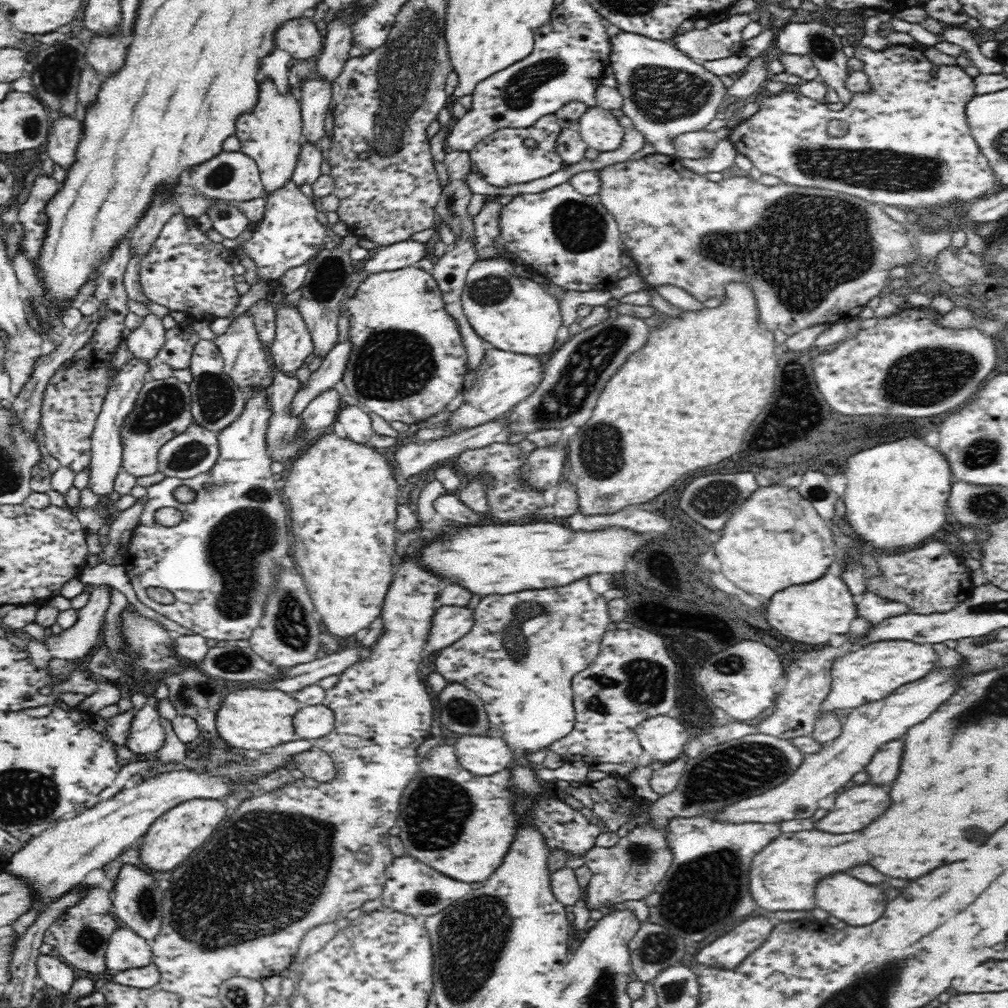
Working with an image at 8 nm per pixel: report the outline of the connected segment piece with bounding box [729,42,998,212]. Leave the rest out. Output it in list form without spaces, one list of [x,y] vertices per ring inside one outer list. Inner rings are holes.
[[[915,42],[910,44],[893,44],[886,46],[881,50],[873,50],[872,48],[860,45],[854,45],[854,58],[858,58],[862,62],[861,71],[867,76],[867,83],[869,89],[861,93],[853,93],[850,104],[845,105],[841,110],[831,111],[824,108],[820,102],[816,102],[810,98],[806,98],[796,88],[789,92],[782,92],[772,96],[764,94],[760,103],[760,110],[747,118],[746,122],[737,124],[729,136],[730,141],[734,143],[736,150],[748,156],[752,164],[762,171],[762,174],[774,174],[781,178],[784,183],[794,184],[804,187],[816,187],[830,189],[831,191],[841,192],[850,196],[857,196],[858,198],[868,201],[871,204],[878,204],[879,206],[893,206],[897,208],[904,207],[905,209],[925,209],[926,212],[939,210],[942,208],[950,208],[956,206],[960,202],[968,203],[969,200],[976,201],[977,199],[985,197],[987,194],[997,191],[996,182],[998,180],[994,169],[990,167],[988,159],[980,147],[976,144],[974,137],[971,135],[970,127],[967,121],[966,108],[967,104],[976,96],[974,78],[964,71],[964,67],[960,65],[936,65],[932,60],[929,60],[924,55],[925,49],[923,45],[916,45]],[[938,68],[937,77],[930,77],[930,69]],[[830,120],[844,120],[848,122],[848,131],[843,136],[832,137],[826,131],[826,122]]]

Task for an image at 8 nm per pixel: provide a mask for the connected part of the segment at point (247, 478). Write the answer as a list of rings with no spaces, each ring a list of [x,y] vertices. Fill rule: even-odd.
[[[252,385],[240,416],[217,433],[220,452],[216,464],[208,472],[194,478],[166,477],[162,482],[148,487],[148,501],[140,516],[140,522],[129,533],[129,546],[124,563],[138,600],[206,639],[237,641],[250,638],[254,628],[260,624],[264,608],[276,588],[276,576],[286,568],[284,562],[290,556],[286,554],[290,550],[286,508],[280,499],[280,483],[272,479],[274,473],[270,464],[273,460],[266,442],[266,430],[271,416],[268,389],[264,385]],[[182,485],[196,490],[198,497],[192,504],[180,504],[172,498],[172,490]],[[164,506],[180,510],[182,521],[172,527],[157,523],[154,513]],[[148,586],[170,590],[176,597],[175,602],[170,605],[151,603],[146,593]]]

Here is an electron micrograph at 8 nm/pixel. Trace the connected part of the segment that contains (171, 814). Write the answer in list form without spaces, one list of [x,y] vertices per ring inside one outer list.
[[[191,798],[170,808],[159,816],[147,831],[146,843],[140,846],[140,857],[152,870],[172,870],[204,844],[223,821],[228,818],[228,809],[222,799]]]

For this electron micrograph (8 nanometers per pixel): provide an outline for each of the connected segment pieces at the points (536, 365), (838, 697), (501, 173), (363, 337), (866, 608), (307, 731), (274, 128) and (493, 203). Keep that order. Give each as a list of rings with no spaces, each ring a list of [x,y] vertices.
[[[490,346],[476,368],[475,381],[463,396],[462,404],[448,413],[443,422],[440,438],[458,434],[460,430],[468,430],[505,416],[516,404],[526,400],[531,392],[536,390],[538,383],[542,381],[543,370],[544,367],[540,367],[540,361],[536,356],[506,352]]]
[[[882,640],[855,648],[833,662],[833,684],[821,713],[850,710],[862,704],[882,700],[890,695],[890,691],[920,680],[937,666],[938,655],[931,644],[916,644],[908,640]]]
[[[542,116],[534,126],[528,128],[502,128],[486,136],[469,150],[474,168],[492,186],[510,186],[544,178],[562,170],[563,162],[555,151],[555,142],[562,130],[558,116]]]
[[[410,266],[407,268],[400,268],[399,270],[382,270],[382,272],[370,272],[358,289],[355,290],[355,296],[350,297],[348,303],[343,306],[343,316],[348,320],[349,332],[348,341],[352,345],[350,355],[348,355],[347,363],[343,372],[342,381],[348,394],[354,396],[358,400],[359,406],[364,407],[368,412],[378,414],[380,418],[384,418],[388,423],[394,420],[406,422],[406,424],[416,424],[422,419],[434,414],[435,412],[442,411],[442,407],[452,398],[458,396],[462,390],[462,381],[464,374],[470,369],[468,366],[467,349],[465,348],[464,338],[460,333],[460,325],[458,321],[448,313],[446,310],[446,303],[442,296],[442,289],[440,289],[438,282],[430,271],[422,270],[417,266]]]
[[[868,591],[856,595],[855,605],[857,618],[862,618],[870,624],[876,624],[885,618],[909,612],[905,604],[880,598],[877,594]]]
[[[322,703],[302,706],[294,716],[293,726],[298,738],[315,739],[332,732],[335,715]]]
[[[266,80],[260,86],[258,106],[252,114],[244,114],[238,120],[236,137],[241,142],[243,153],[252,157],[259,168],[259,178],[263,185],[265,194],[272,194],[280,190],[286,183],[292,181],[292,174],[298,164],[298,156],[301,151],[303,137],[303,122],[301,119],[301,108],[294,95],[282,96],[274,86],[273,82]]]
[[[498,196],[492,197],[486,202],[482,211],[475,216],[477,248],[480,259],[489,259],[496,256],[498,250],[492,246],[493,240],[500,240],[500,228],[498,228],[498,215],[500,204]]]

